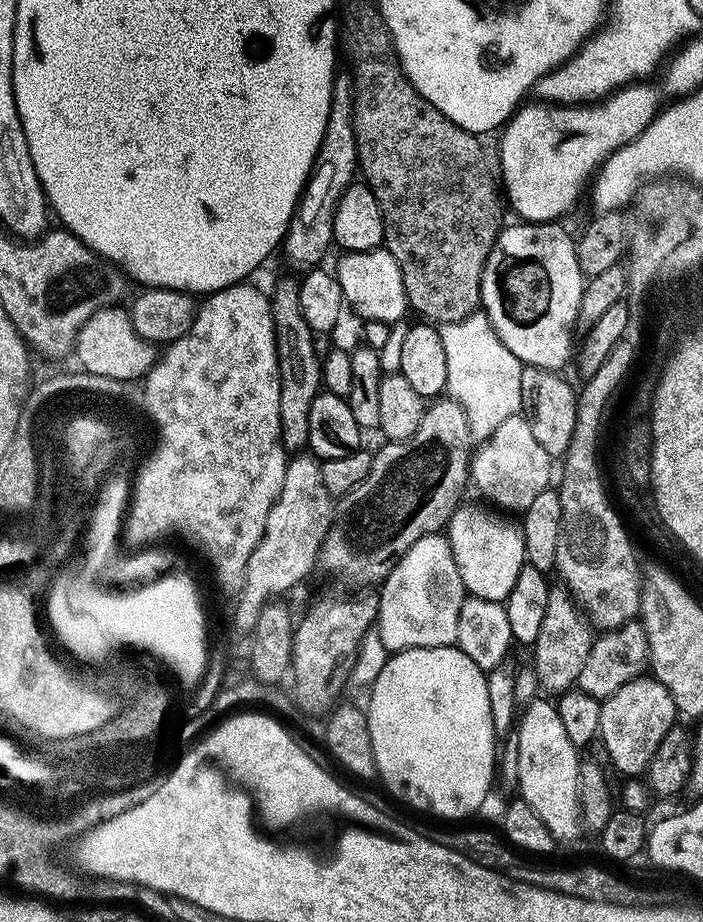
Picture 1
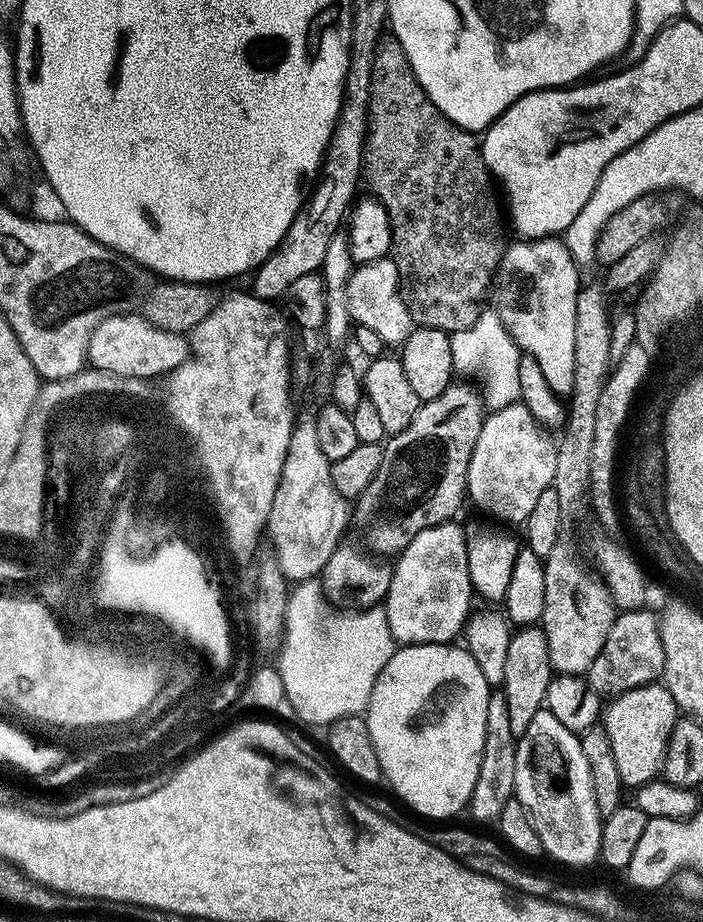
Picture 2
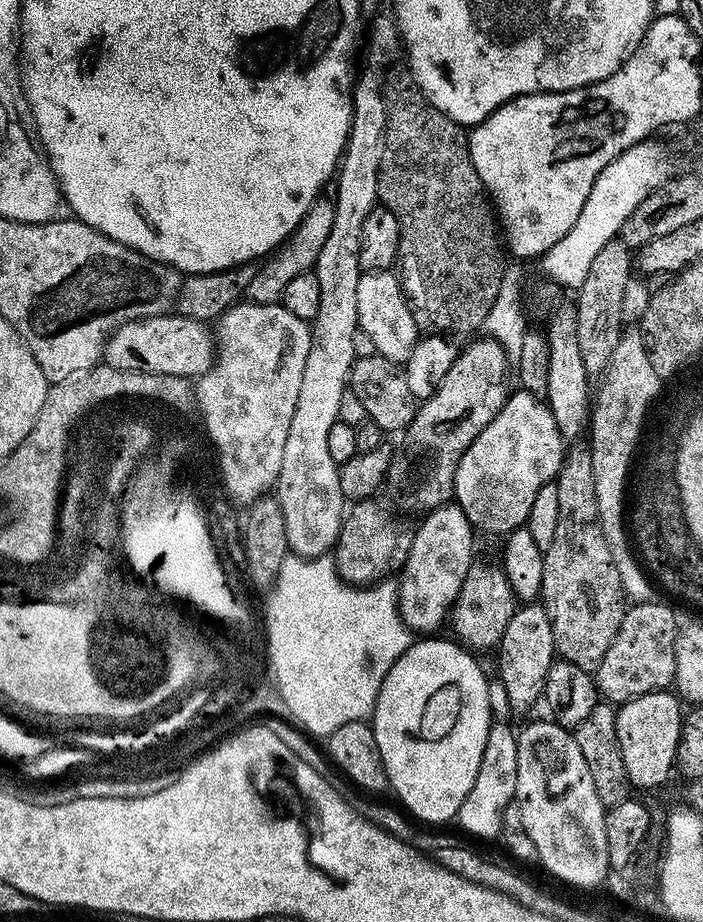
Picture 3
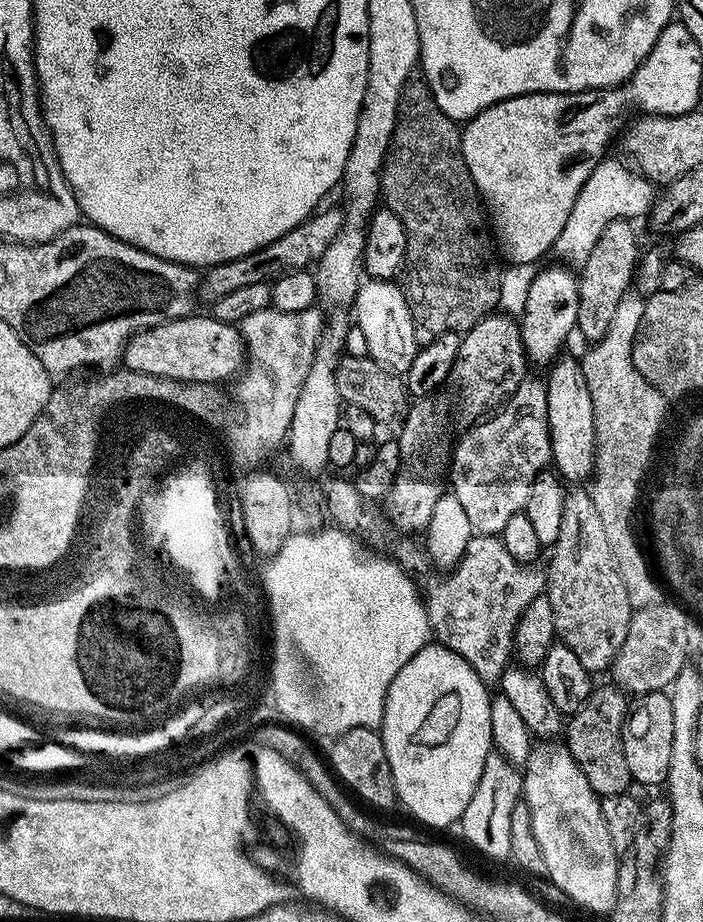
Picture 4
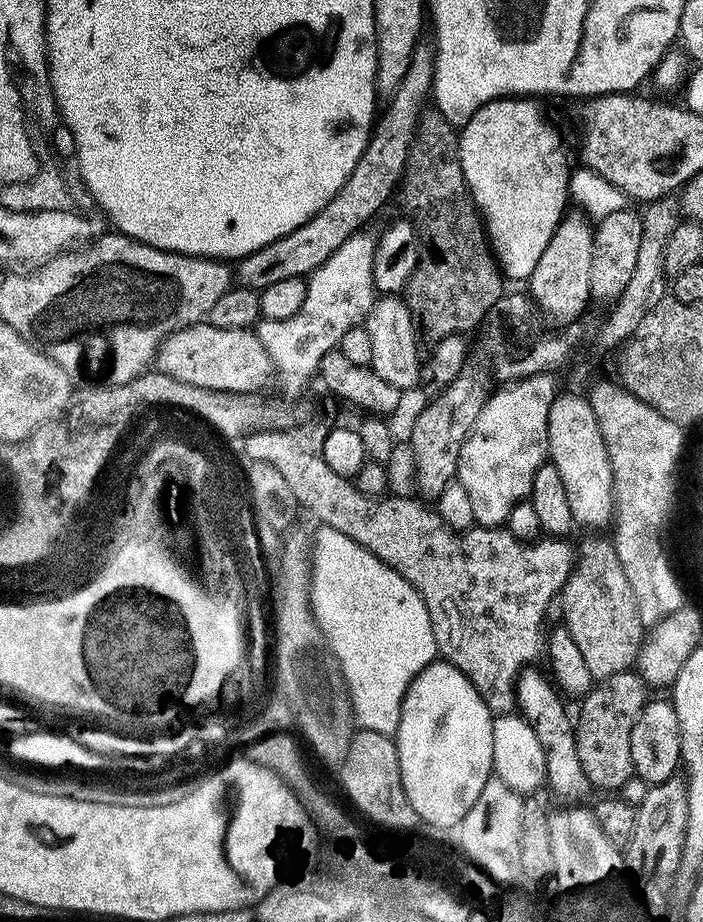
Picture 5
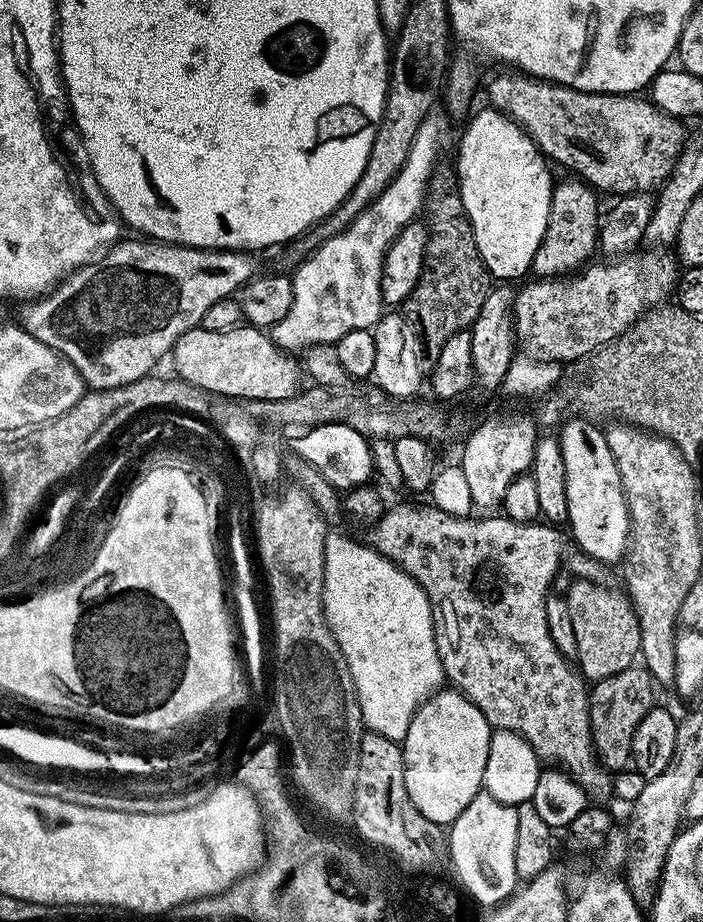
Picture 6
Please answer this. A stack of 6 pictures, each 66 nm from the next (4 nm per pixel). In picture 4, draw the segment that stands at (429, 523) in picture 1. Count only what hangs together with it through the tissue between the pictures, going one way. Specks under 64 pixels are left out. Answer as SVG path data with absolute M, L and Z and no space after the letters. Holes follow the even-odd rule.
M511 315L484 316L460 336L460 350L448 375L451 387L460 391L460 404L472 416L492 414L529 379L530 365L519 323ZM483 412L486 412L483 414Z

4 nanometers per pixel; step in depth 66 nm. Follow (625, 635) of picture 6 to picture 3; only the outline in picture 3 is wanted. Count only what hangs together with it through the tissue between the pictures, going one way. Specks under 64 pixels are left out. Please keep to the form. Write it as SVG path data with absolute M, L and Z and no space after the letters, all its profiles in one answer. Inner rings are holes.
M580 446L567 449L554 479L558 486L558 530L554 542L544 549L539 599L553 627L555 655L595 673L610 650L610 642L614 642L614 634L618 634L618 626L622 626L626 597L598 518L592 449L576 447Z

